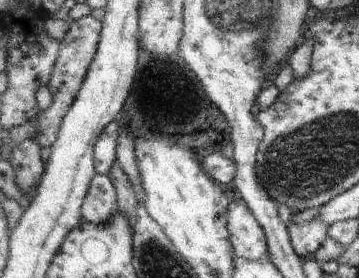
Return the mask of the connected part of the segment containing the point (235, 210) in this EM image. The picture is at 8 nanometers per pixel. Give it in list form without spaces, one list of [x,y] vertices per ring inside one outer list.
[[[244,199],[229,205],[228,227],[238,256],[249,260],[269,259],[267,235]]]

